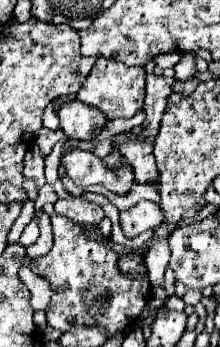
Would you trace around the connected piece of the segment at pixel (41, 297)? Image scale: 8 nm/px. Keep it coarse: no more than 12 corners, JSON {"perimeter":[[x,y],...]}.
{"perimeter":[[20,269],[20,279],[32,293],[32,307],[46,309],[54,295],[50,283]]}

